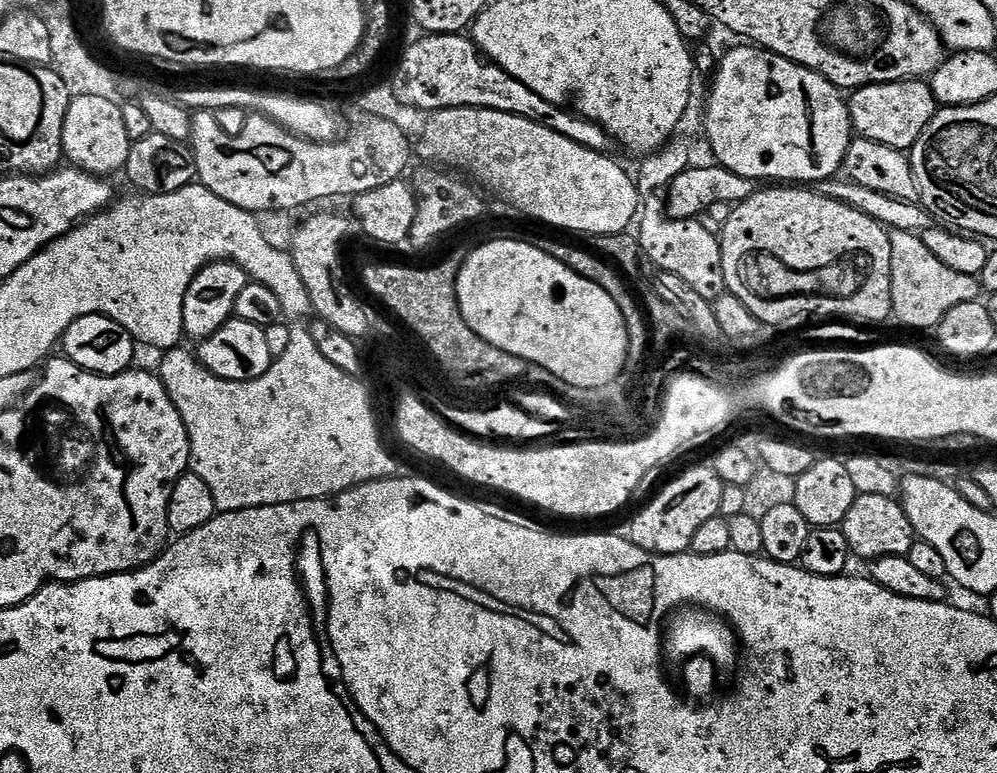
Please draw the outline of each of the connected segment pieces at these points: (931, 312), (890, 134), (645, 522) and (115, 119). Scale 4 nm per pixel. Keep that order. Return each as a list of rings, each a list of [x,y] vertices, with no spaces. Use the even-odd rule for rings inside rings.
[[[894,230],[891,238],[891,304],[893,317],[910,328],[939,327],[942,318],[956,305],[977,301],[981,294],[977,277],[958,274],[938,261],[927,249],[921,235]]]
[[[918,78],[897,83],[868,84],[851,96],[848,105],[855,133],[865,140],[876,141],[903,152],[909,151],[916,144],[922,130],[938,111],[931,85]]]
[[[712,466],[692,468],[672,480],[632,520],[632,543],[658,556],[676,556],[691,549],[694,533],[710,518],[721,515],[726,485]]]
[[[73,95],[64,123],[64,155],[67,163],[92,176],[111,177],[125,167],[133,140],[127,136],[121,105],[105,98]]]

